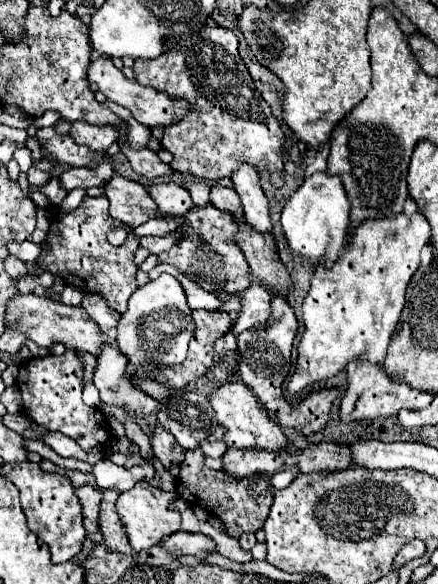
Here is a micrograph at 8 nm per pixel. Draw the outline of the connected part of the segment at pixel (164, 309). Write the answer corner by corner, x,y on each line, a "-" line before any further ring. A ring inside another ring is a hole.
162,273
158,279
148,281
144,287
136,289
128,301
126,313
118,321
116,345
122,355
128,359
126,379
132,381
150,375
156,379
158,371
166,365
178,365
186,359
188,341
194,333
192,311
186,303
184,289
180,281
168,273

